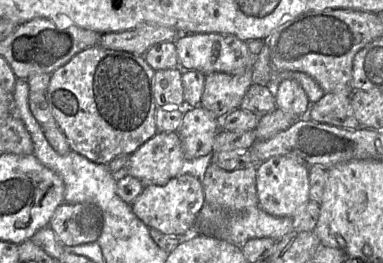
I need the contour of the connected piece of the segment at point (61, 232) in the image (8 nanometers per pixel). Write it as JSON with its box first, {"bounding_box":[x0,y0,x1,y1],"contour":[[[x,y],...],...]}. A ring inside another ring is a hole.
{"bounding_box":[49,202,103,247],"contour":[[[64,202],[56,208],[49,226],[65,247],[96,242],[103,227],[103,215],[94,204]]]}

